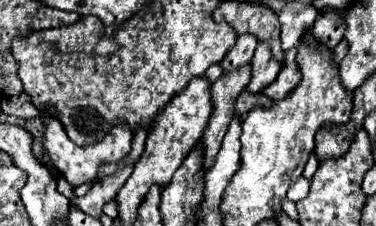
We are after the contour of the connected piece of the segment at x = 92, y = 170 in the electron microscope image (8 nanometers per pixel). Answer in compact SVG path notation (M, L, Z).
M50 117L46 121L46 131L44 131L44 147L54 163L54 167L58 169L58 173L72 185L72 187L78 187L82 183L92 183L96 181L98 173L100 173L100 167L104 165L110 165L110 163L118 163L122 161L130 149L132 149L132 137L134 137L134 131L128 127L126 119L120 119L118 125L112 125L110 131L104 135L102 141L98 143L92 143L92 145L76 145L70 141L70 137L66 135L64 131L64 125L56 119L56 117Z

